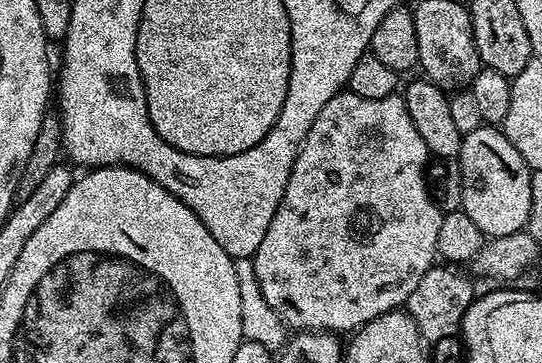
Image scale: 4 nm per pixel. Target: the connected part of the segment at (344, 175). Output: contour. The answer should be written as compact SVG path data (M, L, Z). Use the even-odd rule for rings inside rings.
M344 92L333 96L333 100L329 100L329 104L321 108L293 164L287 187L281 196L281 204L273 216L273 224L269 224L269 232L265 232L265 240L261 240L261 248L257 248L253 259L257 283L260 284L265 303L277 312L277 316L282 318L292 331L354 332L369 320L388 314L391 310L398 310L407 303L413 288L421 284L421 276L425 276L425 272L429 272L429 268L437 262L437 228L441 228L443 214L427 190L425 171L428 165L429 151L425 140L421 140L421 132L417 132L417 127L409 117L409 108L398 93L385 96L381 100L365 100L365 96Z

